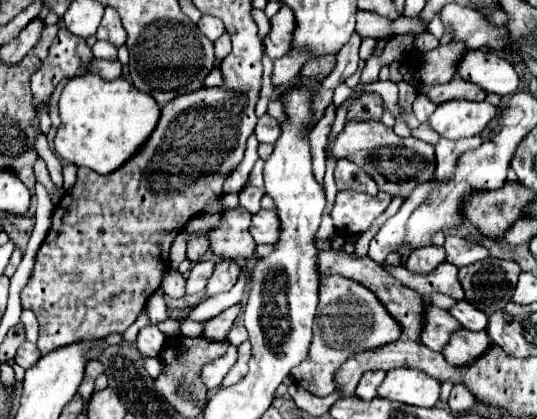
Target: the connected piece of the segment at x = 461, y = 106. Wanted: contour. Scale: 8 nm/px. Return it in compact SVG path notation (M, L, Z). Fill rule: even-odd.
M453 100L439 104L437 110L427 118L427 124L447 140L461 140L479 136L485 126L495 118L497 108L489 102Z

